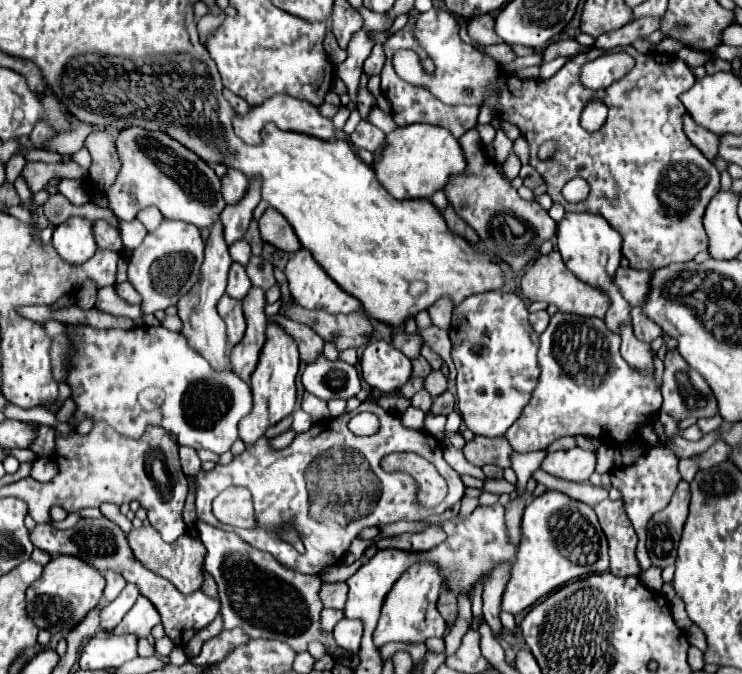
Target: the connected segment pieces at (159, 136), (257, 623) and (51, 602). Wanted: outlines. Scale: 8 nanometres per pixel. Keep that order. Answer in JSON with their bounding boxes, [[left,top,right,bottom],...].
[[106,127,226,227],[196,521,336,651],[26,555,104,633]]

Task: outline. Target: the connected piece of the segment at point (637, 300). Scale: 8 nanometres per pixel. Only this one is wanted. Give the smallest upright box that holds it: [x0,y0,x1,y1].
[616,267,652,307]

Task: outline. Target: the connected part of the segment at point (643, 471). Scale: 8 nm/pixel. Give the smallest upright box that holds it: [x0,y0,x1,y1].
[610,445,680,571]

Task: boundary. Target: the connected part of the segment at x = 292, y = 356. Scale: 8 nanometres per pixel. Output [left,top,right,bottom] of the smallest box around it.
[238,319,298,445]

